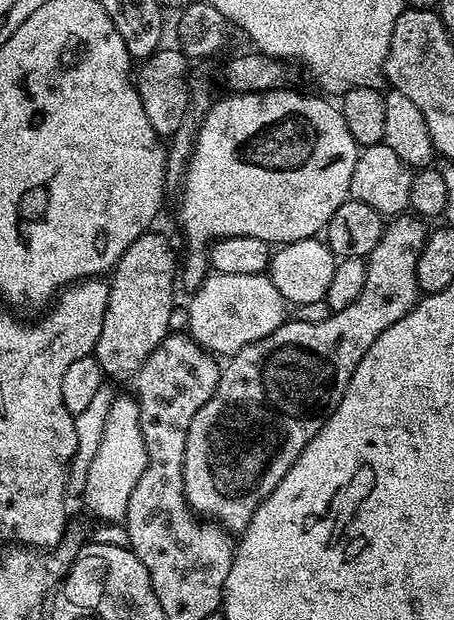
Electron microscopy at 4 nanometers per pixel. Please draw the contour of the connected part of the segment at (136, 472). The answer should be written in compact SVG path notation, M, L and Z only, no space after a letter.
M130 396L115 397L112 408L108 408L104 436L100 436L100 448L96 448L96 456L92 456L80 501L96 517L103 518L106 522L121 523L128 512L128 500L132 497L132 490L139 483L140 476L144 476L147 465L148 452L144 446L144 432L140 430L138 403Z

